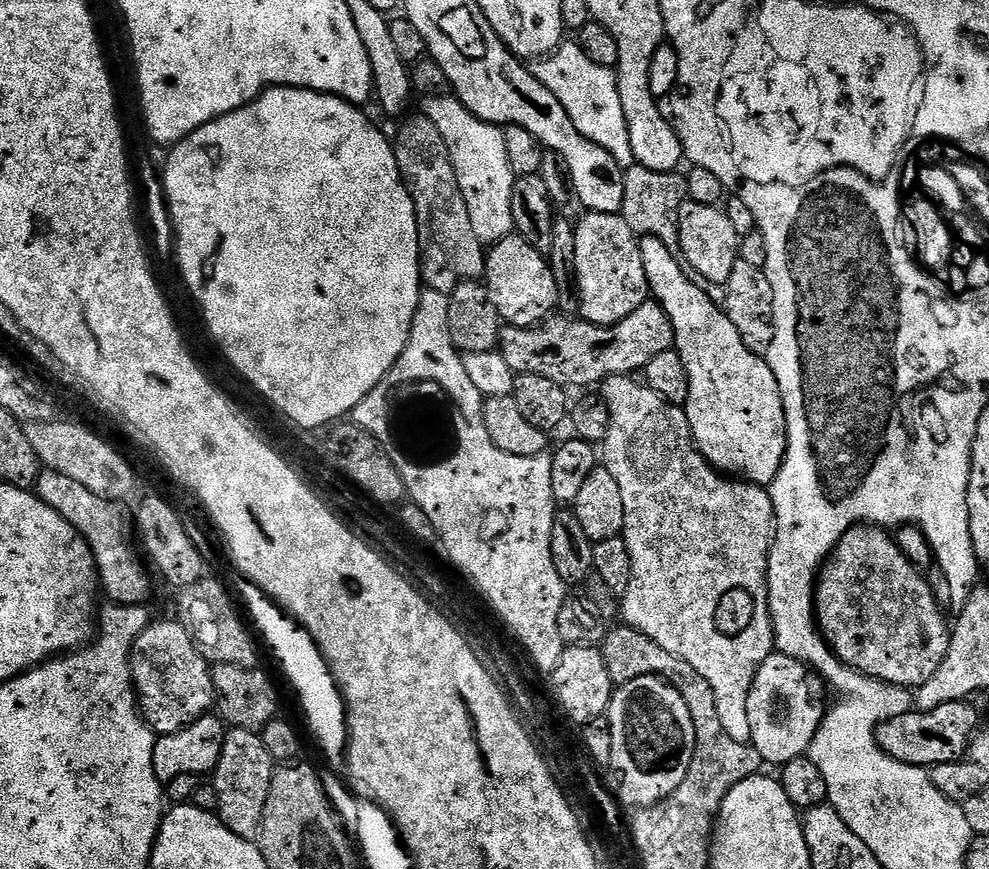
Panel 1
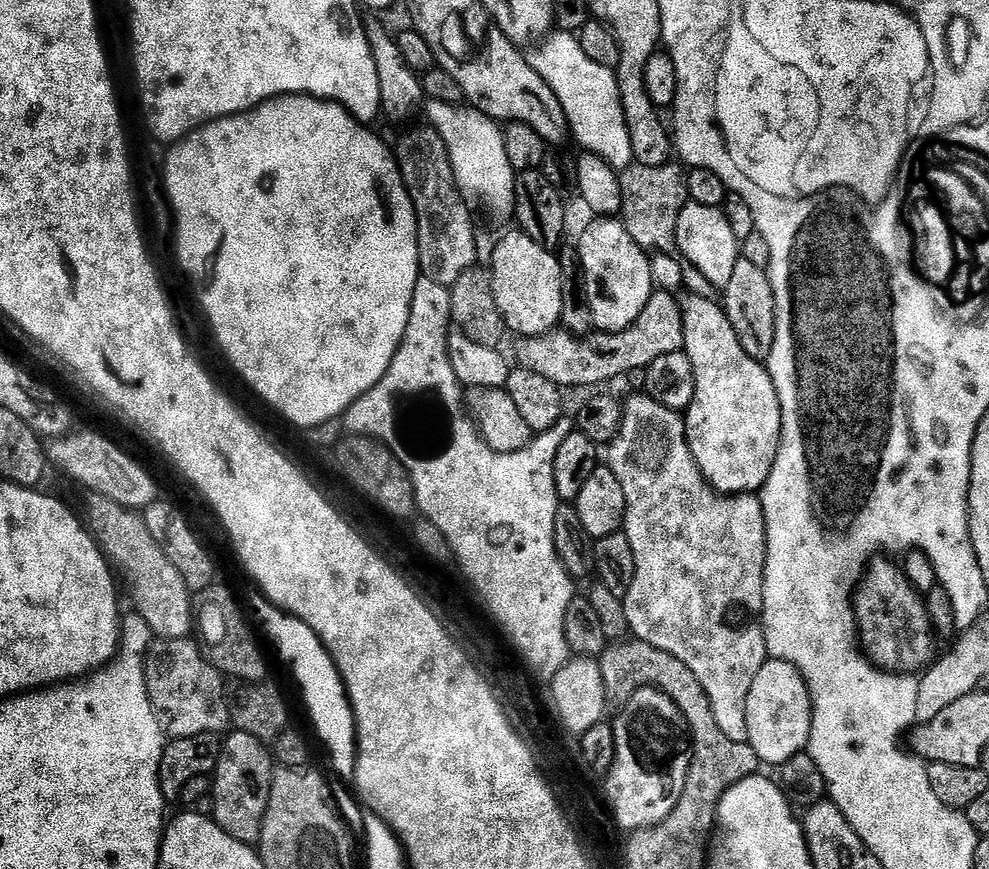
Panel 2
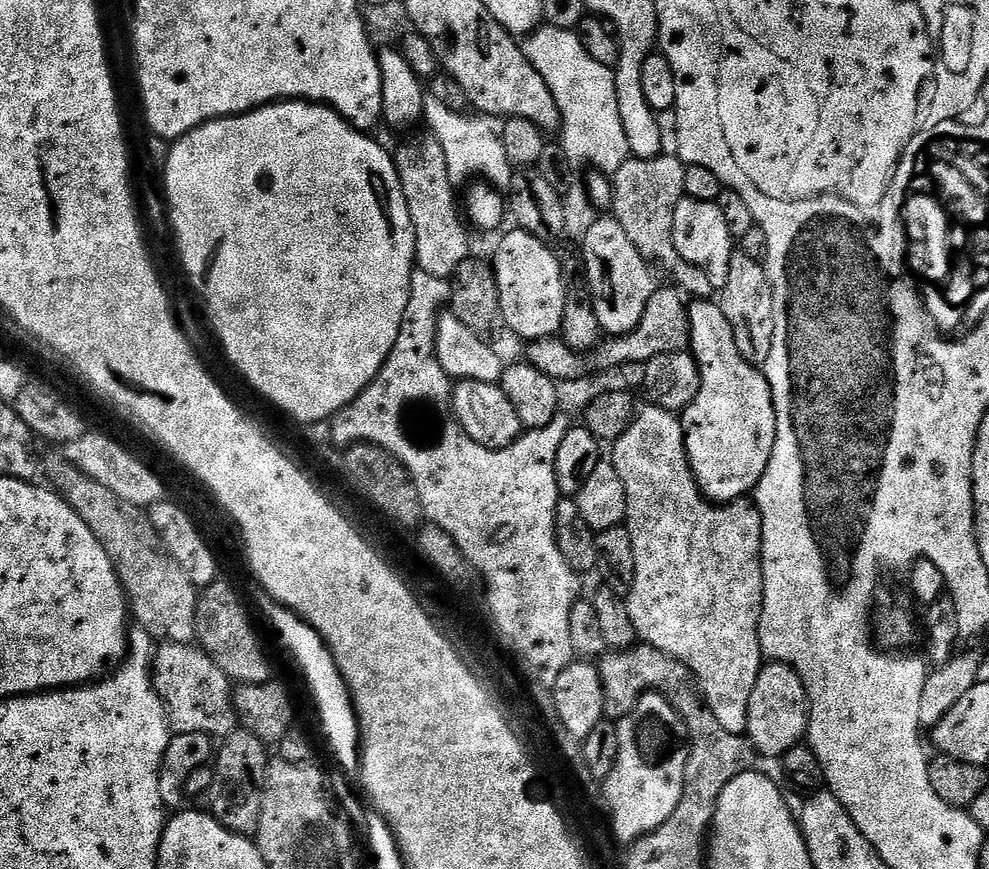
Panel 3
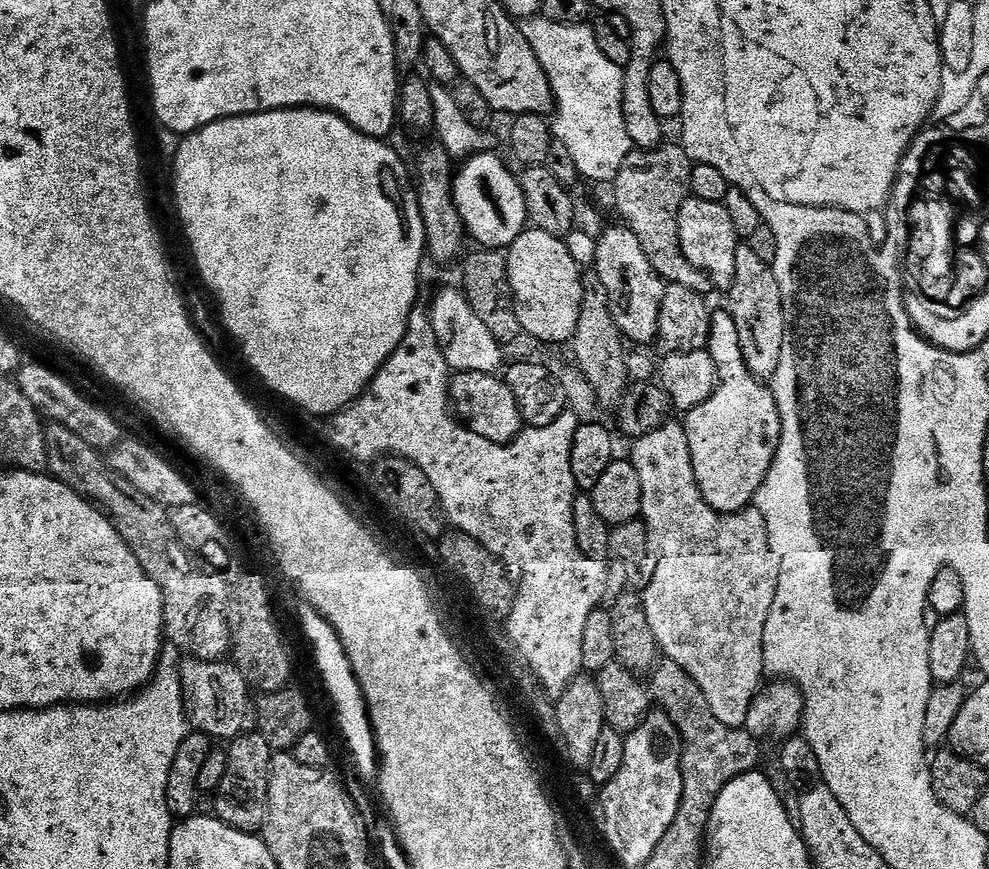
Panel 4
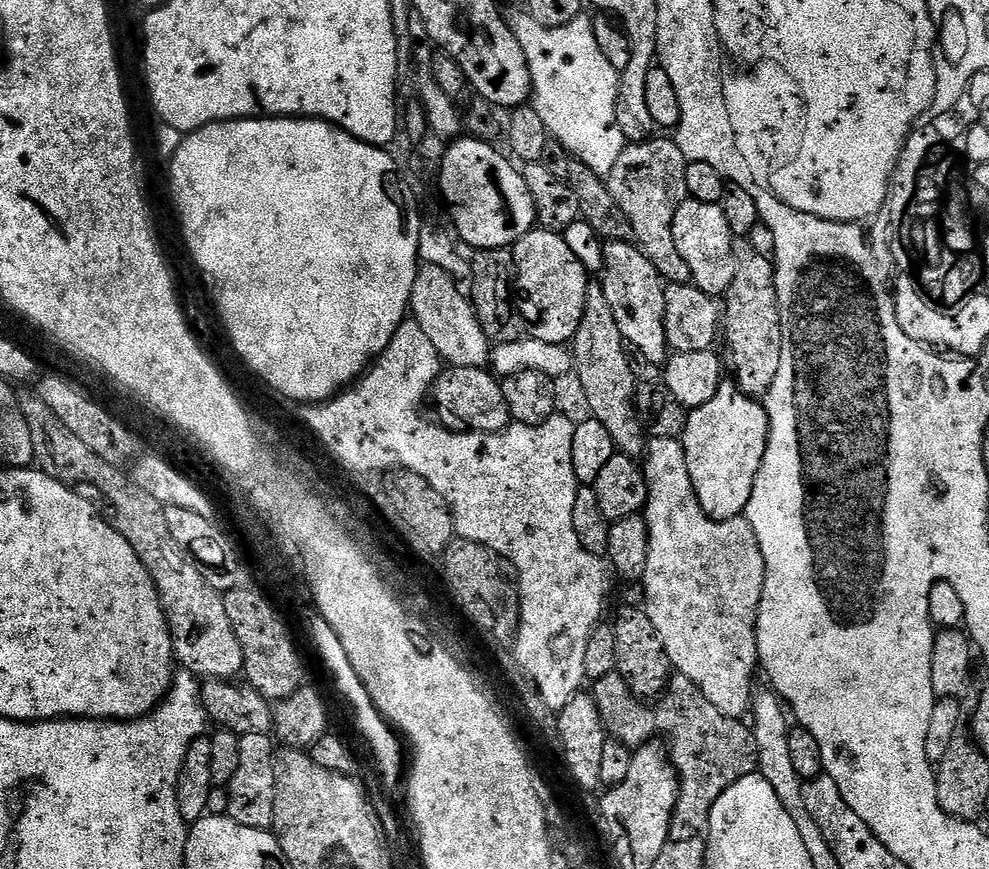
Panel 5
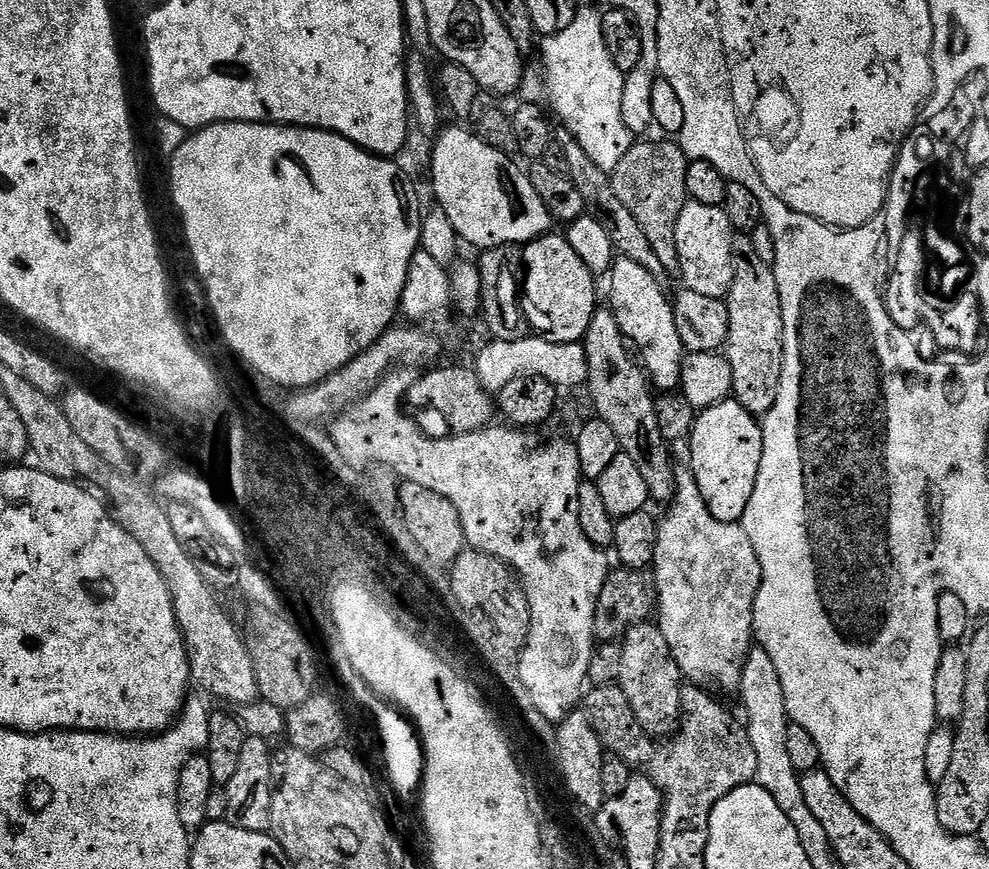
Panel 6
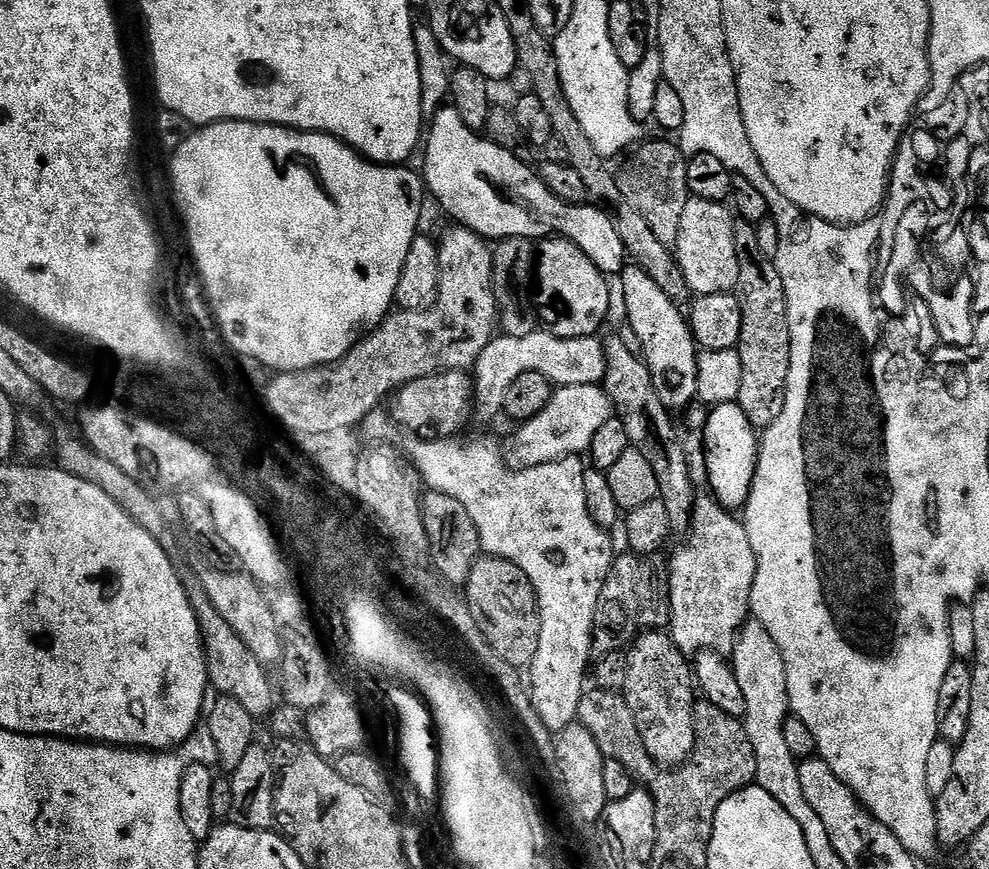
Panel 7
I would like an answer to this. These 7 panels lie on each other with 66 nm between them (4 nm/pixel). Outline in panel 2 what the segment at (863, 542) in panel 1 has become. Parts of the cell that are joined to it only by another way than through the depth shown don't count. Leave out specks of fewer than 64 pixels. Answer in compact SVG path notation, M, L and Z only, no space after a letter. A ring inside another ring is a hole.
M876 560L867 565L854 589L858 644L871 664L883 672L920 674L937 659L937 633L925 597L908 580L899 563Z

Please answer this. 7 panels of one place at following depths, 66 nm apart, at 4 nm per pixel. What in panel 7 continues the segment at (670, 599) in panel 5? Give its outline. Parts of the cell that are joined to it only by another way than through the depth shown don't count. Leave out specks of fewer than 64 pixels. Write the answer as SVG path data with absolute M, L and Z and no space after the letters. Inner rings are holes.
M711 494L697 495L692 511L692 526L687 533L688 544L684 544L672 556L672 565L666 568L668 578L668 597L672 607L670 635L673 642L688 658L702 651L714 651L721 654L731 653L736 645L740 629L748 623L752 610L752 591L756 577L756 555L754 546L750 546L748 531L743 523L736 520L729 509L723 508Z

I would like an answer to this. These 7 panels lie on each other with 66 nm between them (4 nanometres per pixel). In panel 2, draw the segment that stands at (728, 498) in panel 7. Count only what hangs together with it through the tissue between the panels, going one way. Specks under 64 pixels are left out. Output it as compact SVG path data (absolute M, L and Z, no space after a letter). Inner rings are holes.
M704 296L683 297L684 347L694 368L694 398L686 409L684 428L688 431L688 445L705 480L725 494L756 494L770 478L770 470L780 449L780 399L774 390L767 367L750 358L742 350L742 342L730 326L723 307Z

